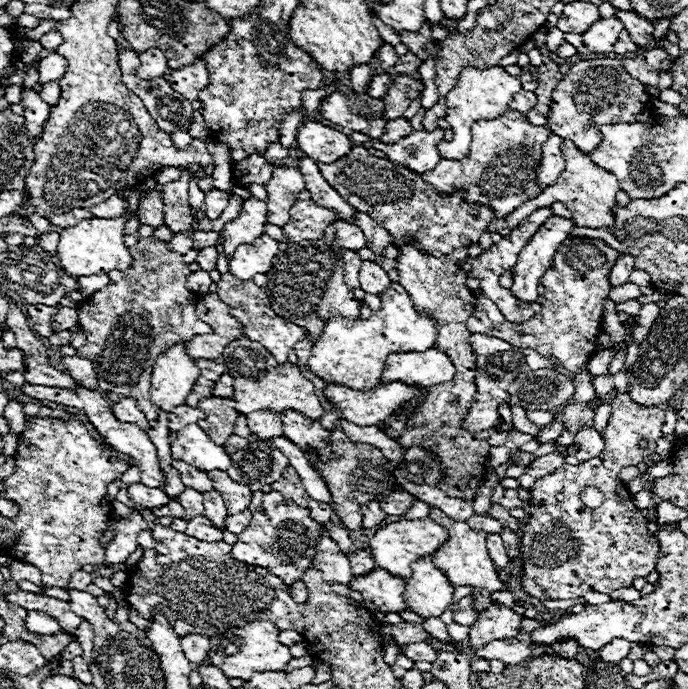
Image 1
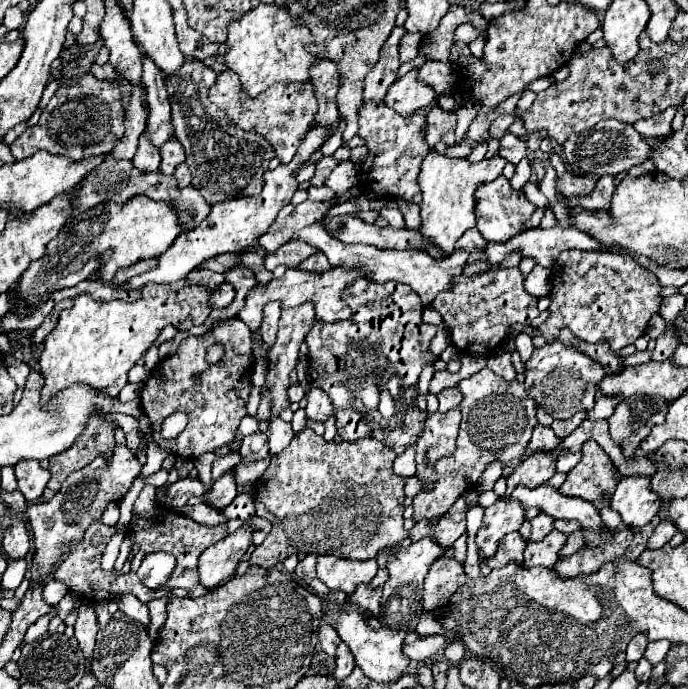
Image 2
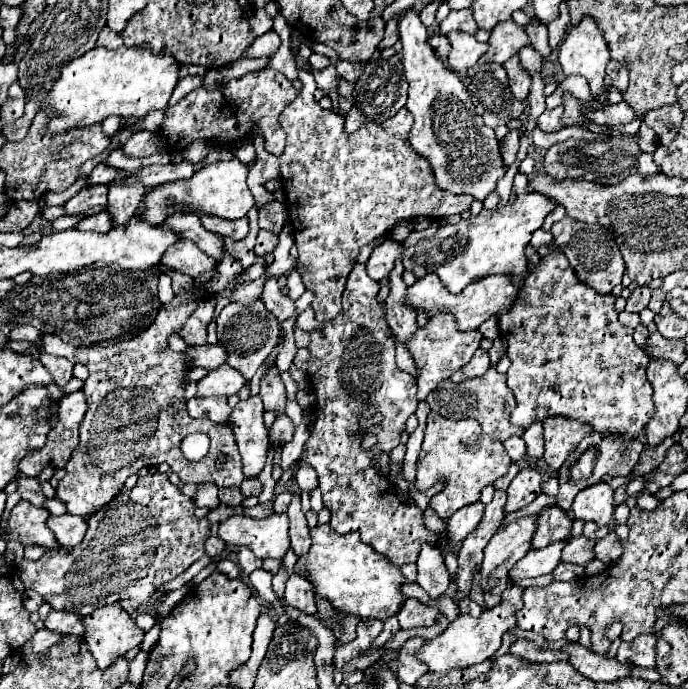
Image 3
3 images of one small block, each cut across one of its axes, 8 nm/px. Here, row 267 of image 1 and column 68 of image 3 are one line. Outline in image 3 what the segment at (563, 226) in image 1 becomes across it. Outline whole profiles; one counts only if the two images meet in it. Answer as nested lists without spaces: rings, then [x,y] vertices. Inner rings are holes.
[[[70,514],[50,516],[46,524],[54,532],[62,548],[76,548],[76,544],[82,542],[88,528],[88,522],[82,516],[70,516]]]

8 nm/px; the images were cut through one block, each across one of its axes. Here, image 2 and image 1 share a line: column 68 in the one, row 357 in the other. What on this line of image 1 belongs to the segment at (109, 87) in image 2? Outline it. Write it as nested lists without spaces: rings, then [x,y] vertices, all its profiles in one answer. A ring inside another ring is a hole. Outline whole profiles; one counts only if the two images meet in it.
[[[140,238],[130,252],[132,268],[110,271],[110,284],[86,298],[78,308],[78,324],[86,336],[86,344],[78,348],[78,356],[88,356],[96,364],[98,378],[108,382],[100,384],[100,390],[108,398],[136,398],[148,422],[154,424],[158,412],[150,402],[150,374],[156,358],[164,348],[180,340],[190,340],[200,332],[208,334],[212,328],[194,314],[198,296],[184,286],[190,270],[180,260],[180,254],[170,252],[166,242],[158,242],[156,238]]]

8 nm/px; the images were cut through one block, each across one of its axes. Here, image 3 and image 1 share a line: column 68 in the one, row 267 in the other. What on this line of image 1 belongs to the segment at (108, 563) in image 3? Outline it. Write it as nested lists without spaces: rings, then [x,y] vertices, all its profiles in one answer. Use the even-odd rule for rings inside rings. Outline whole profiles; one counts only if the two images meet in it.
[[[566,238],[560,248],[556,250],[550,268],[542,276],[540,286],[544,288],[544,302],[542,310],[534,314],[530,320],[516,324],[508,322],[498,306],[486,298],[478,296],[474,304],[474,312],[470,314],[466,328],[470,334],[486,334],[494,338],[502,338],[516,348],[532,348],[542,356],[556,358],[562,368],[572,374],[578,374],[586,360],[594,356],[598,350],[596,342],[600,336],[602,324],[602,310],[604,300],[610,292],[608,274],[618,260],[618,252],[604,244],[602,240],[580,240],[580,238]]]

